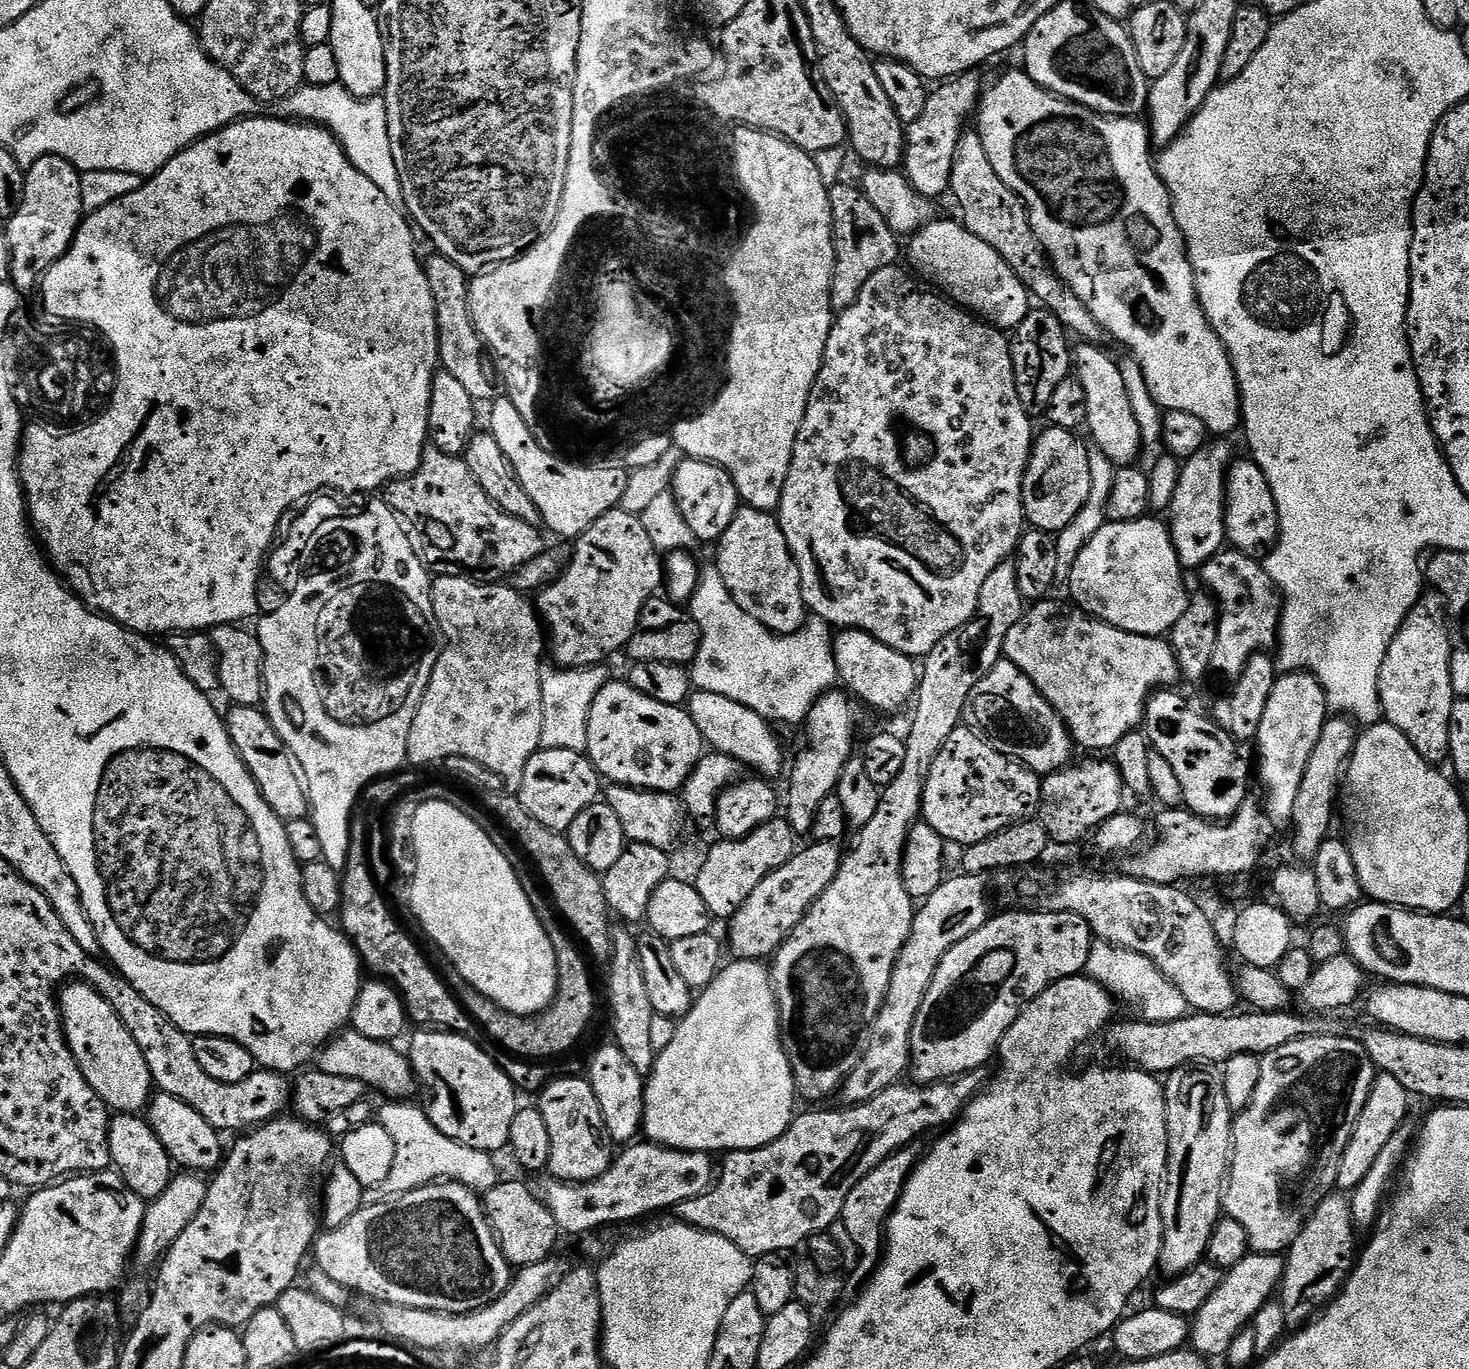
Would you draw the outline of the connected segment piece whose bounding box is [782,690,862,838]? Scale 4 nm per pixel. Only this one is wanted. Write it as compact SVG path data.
M833 690L825 692L818 698L818 702L810 710L806 721L808 728L808 749L797 758L791 761L792 777L788 780L788 797L782 800L782 816L788 821L789 826L796 832L797 837L804 838L809 835L814 826L814 814L818 814L818 805L825 798L834 795L838 782L842 778L842 770L853 759L856 748L856 723L860 720L861 705L847 691Z

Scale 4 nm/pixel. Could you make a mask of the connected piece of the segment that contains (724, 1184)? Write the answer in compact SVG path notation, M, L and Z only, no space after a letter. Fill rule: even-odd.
M977 1070L952 1080L919 1086L912 1082L901 1082L882 1090L882 1094L870 1098L870 1102L865 1104L840 1106L837 1112L801 1111L774 1142L761 1148L727 1153L723 1157L724 1168L722 1164L718 1183L709 1188L706 1194L678 1205L674 1209L675 1219L691 1228L713 1232L734 1242L734 1246L738 1246L738 1250L745 1252L749 1258L788 1254L791 1248L799 1244L801 1247L814 1234L828 1232L831 1224L840 1220L846 1198L850 1198L850 1190L854 1190L854 1186L858 1186L858 1182L862 1182L862 1178L866 1178L874 1166L890 1158L898 1149L909 1147L916 1142L912 1140L926 1135L931 1128L943 1129L955 1124L964 1115L976 1093L985 1087L984 1074Z

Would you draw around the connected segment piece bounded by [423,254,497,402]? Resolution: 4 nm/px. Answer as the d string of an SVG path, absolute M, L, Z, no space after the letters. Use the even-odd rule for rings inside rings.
M432 254L429 260L425 259L423 266L436 303L438 338L440 339L439 367L443 371L454 374L454 378L458 378L458 383L469 392L470 398L478 402L491 401L497 392L491 378L488 377L487 370L484 369L486 345L480 338L480 331L472 321L472 311L468 301L469 273L457 266L450 258L439 254Z

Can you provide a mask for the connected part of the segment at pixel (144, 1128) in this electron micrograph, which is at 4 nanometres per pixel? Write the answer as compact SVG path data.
M116 1114L111 1117L108 1126L108 1141L110 1142L111 1167L145 1202L151 1202L166 1194L174 1175L174 1161L158 1142L158 1134L150 1127L147 1119L140 1114Z

